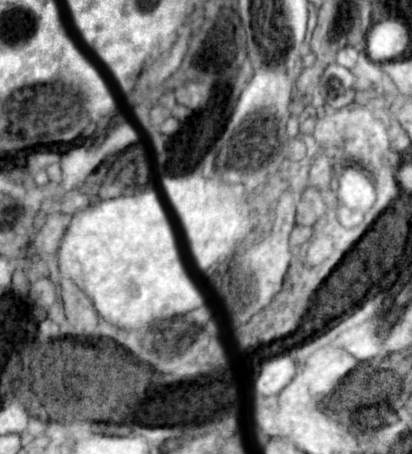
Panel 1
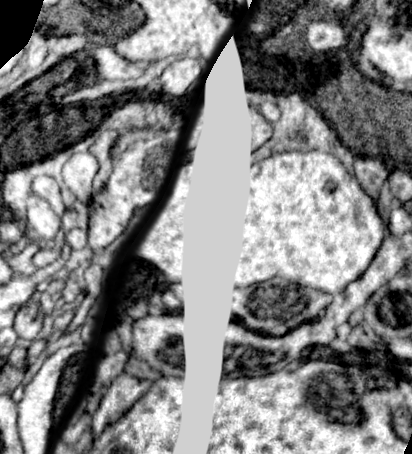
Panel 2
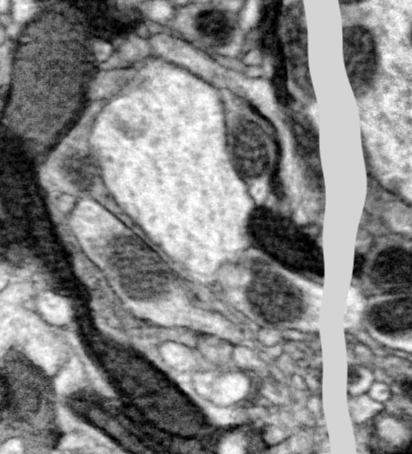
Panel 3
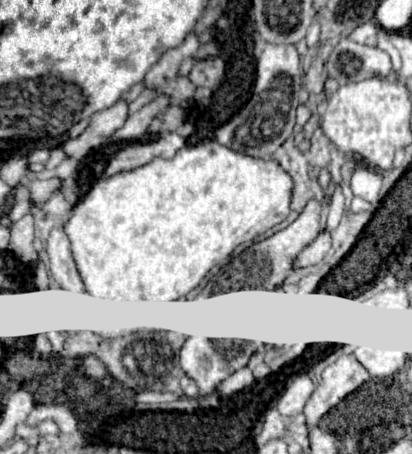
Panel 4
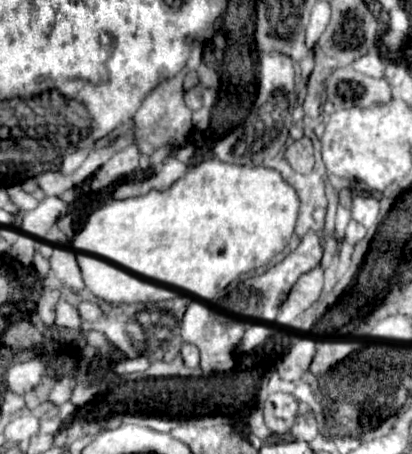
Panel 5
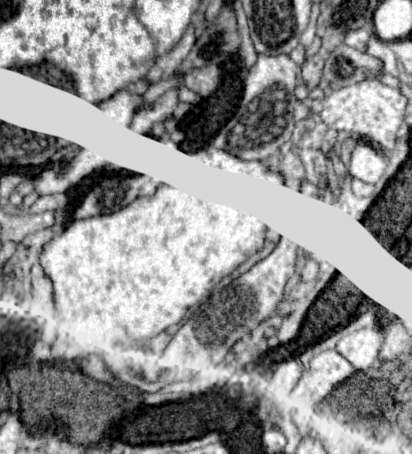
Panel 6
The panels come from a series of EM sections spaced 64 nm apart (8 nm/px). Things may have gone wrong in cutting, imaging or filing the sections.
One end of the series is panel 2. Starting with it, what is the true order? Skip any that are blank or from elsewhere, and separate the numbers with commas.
2, 3, 1, 6, 4, 5

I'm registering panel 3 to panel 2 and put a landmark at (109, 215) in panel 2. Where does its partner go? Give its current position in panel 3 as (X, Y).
(210, 325)

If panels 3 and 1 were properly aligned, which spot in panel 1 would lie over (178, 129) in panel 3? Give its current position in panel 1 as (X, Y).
(124, 244)

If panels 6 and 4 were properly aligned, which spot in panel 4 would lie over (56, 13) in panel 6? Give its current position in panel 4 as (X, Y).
(56, 30)

